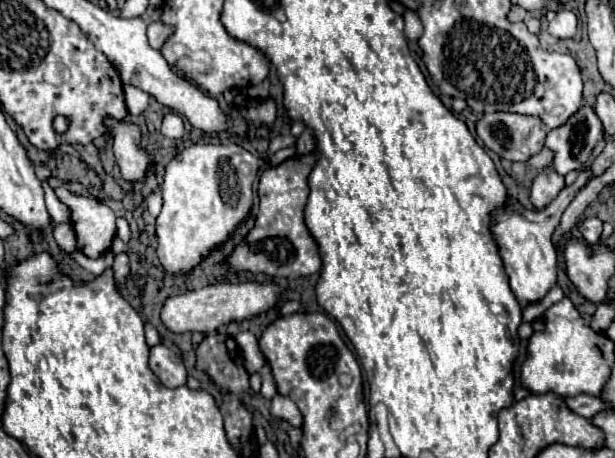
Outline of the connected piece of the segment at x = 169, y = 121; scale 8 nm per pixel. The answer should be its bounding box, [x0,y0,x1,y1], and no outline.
[162,113,184,139]

